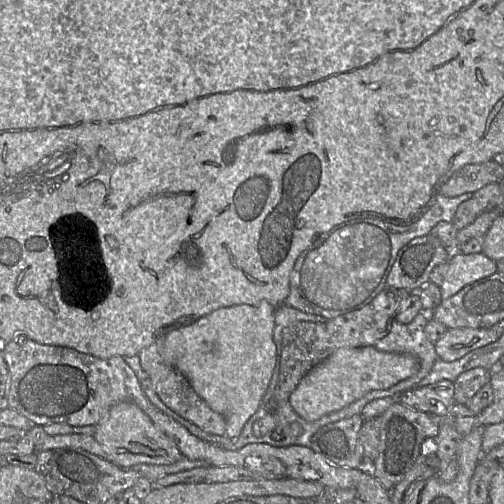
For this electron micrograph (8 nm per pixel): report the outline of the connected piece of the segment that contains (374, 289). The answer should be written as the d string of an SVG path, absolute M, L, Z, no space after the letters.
M468 192L456 197L446 197L438 193L424 215L408 226L393 225L381 219L356 219L324 235L319 235L298 257L290 274L290 292L283 305L326 319L364 307L387 287L387 276L398 251L412 239L429 234L440 221L451 222L458 206L472 198L473 194Z

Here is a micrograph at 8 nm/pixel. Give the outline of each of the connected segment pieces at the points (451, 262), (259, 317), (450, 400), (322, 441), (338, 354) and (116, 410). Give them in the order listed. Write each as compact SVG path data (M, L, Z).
M482 252L453 253L448 259L448 271L440 286L442 300L458 293L465 286L497 272L495 261Z
M266 300L254 305L219 308L187 326L171 331L164 338L163 361L180 371L209 407L225 418L224 435L228 438L239 437L247 420L258 410L272 378L276 363L274 310L275 307Z
M442 380L421 388L409 389L399 395L398 401L429 415L446 415L456 403L454 384L450 380Z
M354 415L329 423L316 431L309 448L331 464L368 471L363 466L364 451L359 441L363 421L361 415Z
M367 346L367 347L345 347L345 348L339 348L335 352L333 352L330 356L328 356L326 359L324 359L322 362L314 366L299 382L295 390L290 394L289 402L291 407L294 409L294 411L305 421L307 422L314 422L324 415L330 414L332 412L338 411L345 406L353 403L354 401L360 399L367 393L374 391L374 390L384 390L388 389L395 384L399 383L402 380L405 380L413 375L415 375L420 369L420 362L419 360L412 354L407 353L390 353L390 352L384 352L377 350L375 346Z
M132 402L112 406L95 427L93 437L111 457L111 462L121 468L131 468L138 464L168 465L182 458L175 442Z

